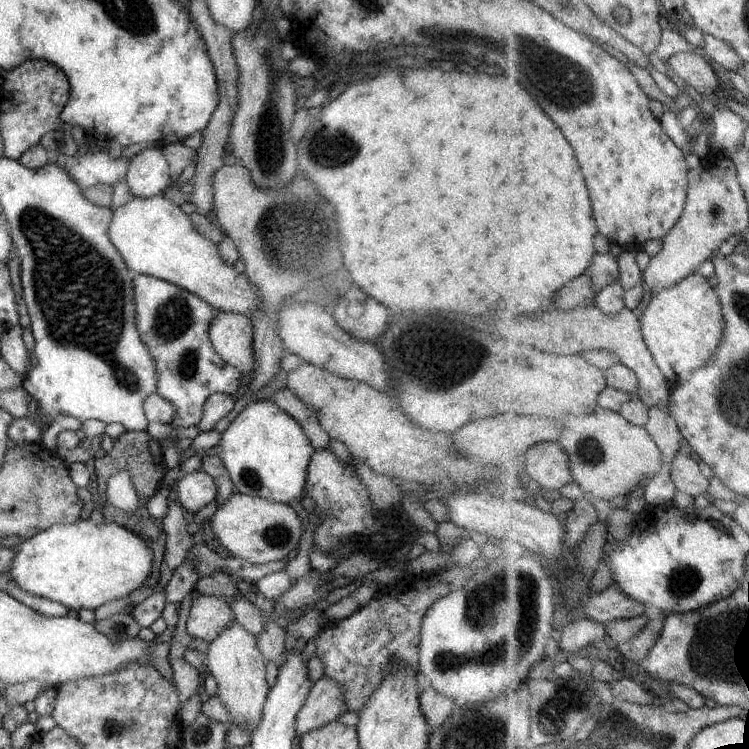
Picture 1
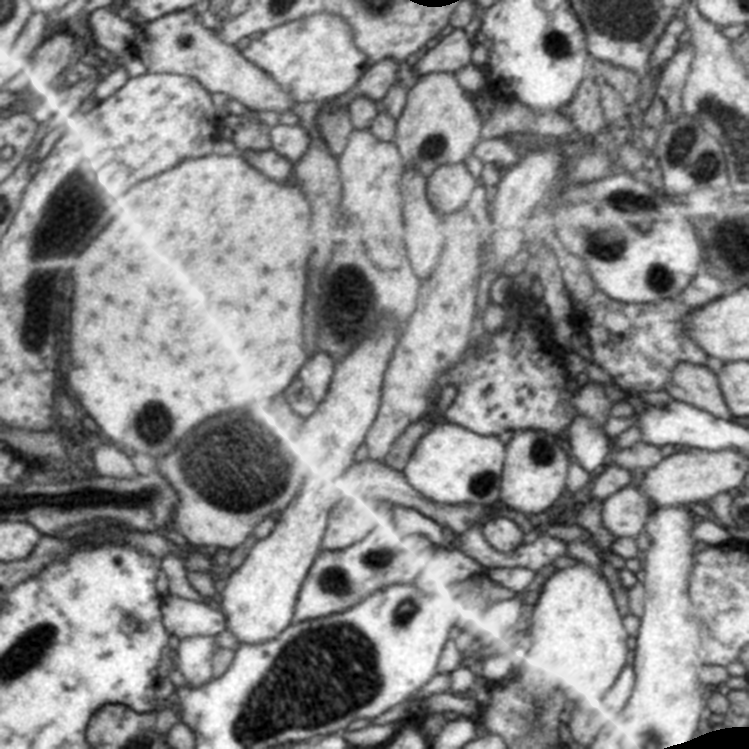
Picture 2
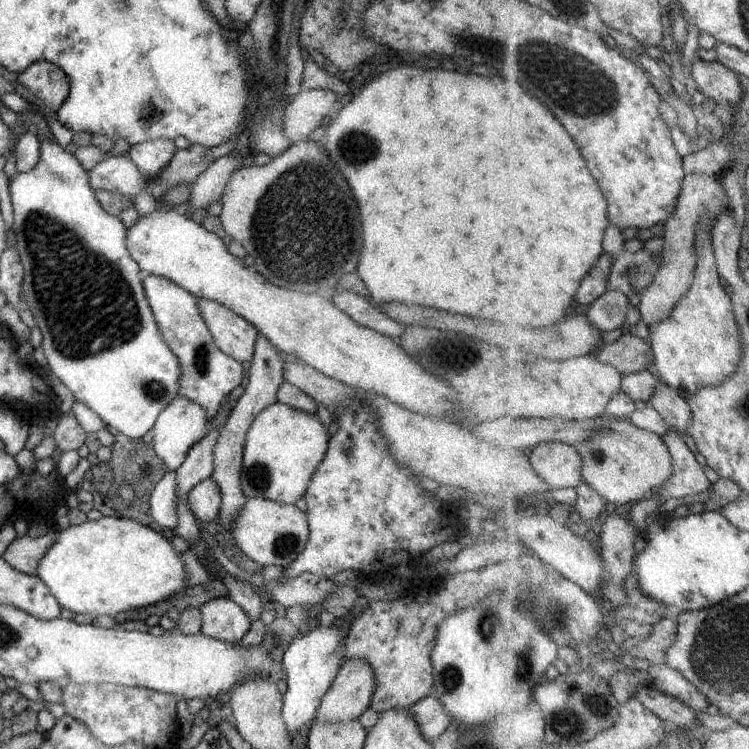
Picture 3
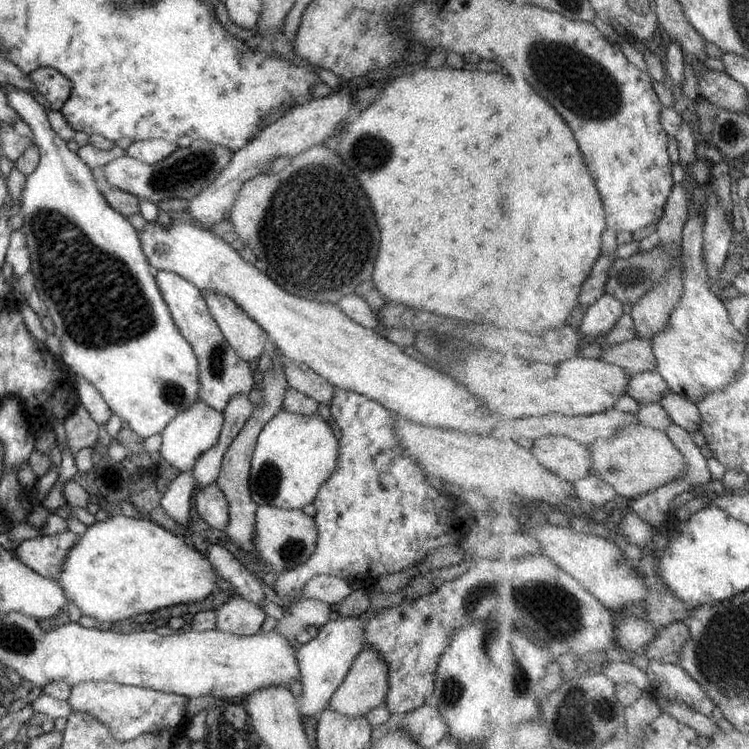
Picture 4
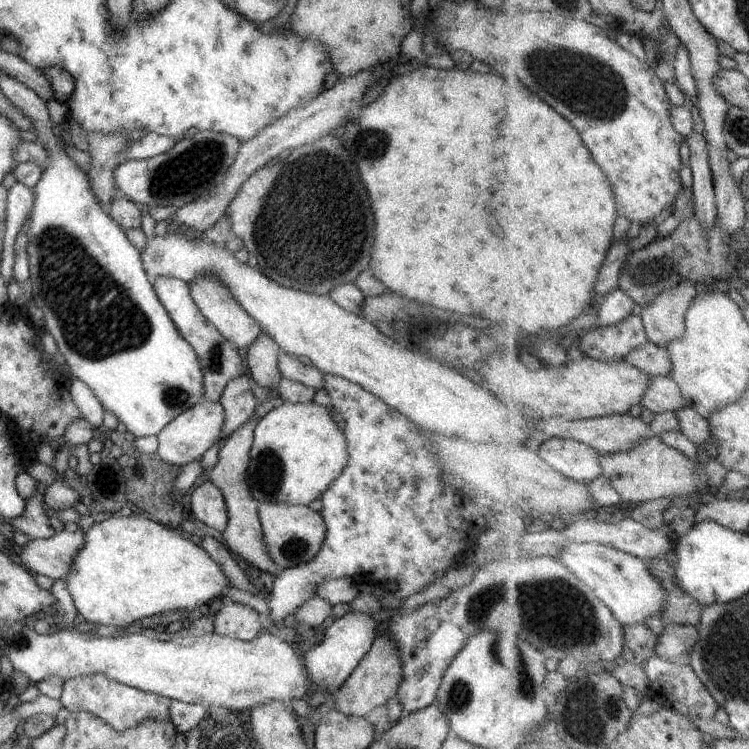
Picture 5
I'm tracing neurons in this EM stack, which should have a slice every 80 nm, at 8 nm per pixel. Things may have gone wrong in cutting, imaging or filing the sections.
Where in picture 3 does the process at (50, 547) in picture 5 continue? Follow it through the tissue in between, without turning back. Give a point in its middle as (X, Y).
(24, 553)

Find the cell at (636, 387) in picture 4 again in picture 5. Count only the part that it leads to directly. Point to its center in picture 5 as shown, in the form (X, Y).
(664, 396)

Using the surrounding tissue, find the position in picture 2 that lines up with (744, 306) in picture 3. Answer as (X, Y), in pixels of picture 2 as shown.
(278, 6)

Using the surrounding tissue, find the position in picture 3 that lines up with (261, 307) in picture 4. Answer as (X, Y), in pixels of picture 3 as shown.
(251, 302)

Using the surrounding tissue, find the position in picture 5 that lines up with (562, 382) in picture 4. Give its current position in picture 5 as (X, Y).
(565, 383)

